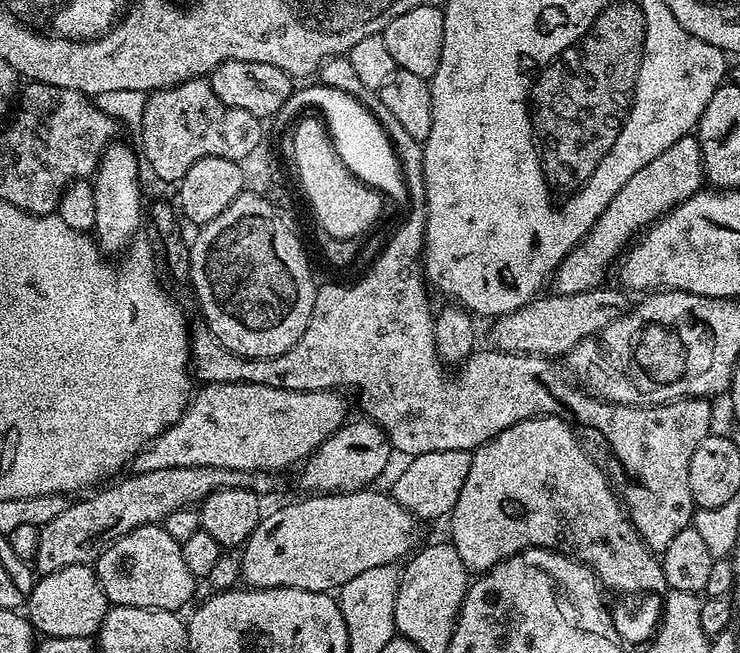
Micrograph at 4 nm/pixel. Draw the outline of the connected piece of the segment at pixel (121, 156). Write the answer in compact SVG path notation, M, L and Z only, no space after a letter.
M113 142L104 149L90 180L94 190L94 239L105 253L117 252L117 254L123 253L129 247L133 239L132 232L140 218L140 168L142 169L141 157L137 155L134 148L132 153L130 145L120 143Z

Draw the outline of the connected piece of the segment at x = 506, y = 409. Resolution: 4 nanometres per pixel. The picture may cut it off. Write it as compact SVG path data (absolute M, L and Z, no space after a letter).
M347 55L334 56L324 61L318 69L319 83L326 87L336 87L352 95L380 123L382 130L396 150L400 160L401 174L408 187L408 213L404 221L387 237L384 247L374 261L367 265L361 280L353 284L323 284L316 290L310 322L290 350L269 360L245 360L244 357L228 352L217 342L207 326L193 327L190 332L190 364L197 381L204 384L225 384L226 382L245 384L265 384L275 388L289 388L299 392L323 392L325 390L345 390L353 388L360 399L361 413L373 420L386 434L393 449L404 458L430 454L438 450L462 450L472 452L492 440L502 430L535 416L557 416L571 422L577 429L597 432L604 439L606 447L612 451L614 459L624 471L624 492L622 503L628 520L638 530L649 550L663 554L674 538L692 523L694 505L690 494L690 458L702 442L713 431L712 404L708 398L671 400L668 404L637 406L634 404L612 404L599 396L589 394L570 379L569 373L560 368L555 359L547 356L514 354L513 352L473 351L464 361L456 380L447 376L445 365L436 355L436 340L432 336L434 307L428 301L429 285L426 283L422 257L424 235L426 234L426 174L424 173L424 146L398 123L396 115L383 104L379 91L365 84L350 66Z

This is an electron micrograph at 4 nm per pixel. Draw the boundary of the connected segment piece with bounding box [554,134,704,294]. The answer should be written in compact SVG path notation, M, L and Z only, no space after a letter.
M692 134L678 138L678 142L670 146L670 150L662 150L658 158L646 162L646 166L642 166L642 170L638 170L638 174L634 174L634 178L630 178L630 182L626 182L626 186L622 186L618 194L614 194L610 206L602 210L592 229L556 267L555 291L559 294L578 294L601 287L605 283L604 275L607 274L608 267L612 263L612 267L617 263L621 253L647 229L649 224L655 224L672 208L676 208L682 202L686 202L686 198L701 191L703 177L704 163L700 141Z

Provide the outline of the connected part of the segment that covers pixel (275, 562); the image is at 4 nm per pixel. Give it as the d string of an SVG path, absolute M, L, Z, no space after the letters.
M367 487L355 492L308 494L303 497L305 500L284 504L269 516L268 513L261 515L254 534L250 534L239 553L240 576L245 580L245 585L248 588L297 588L332 594L365 570L403 561L413 551L417 521L402 506L398 506L387 491L372 491L376 490Z

